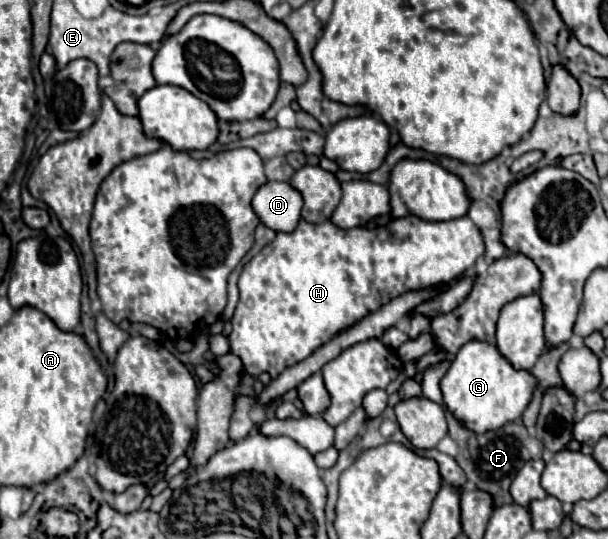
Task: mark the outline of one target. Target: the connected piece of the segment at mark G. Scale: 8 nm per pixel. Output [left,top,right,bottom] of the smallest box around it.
[441,342,539,434]

